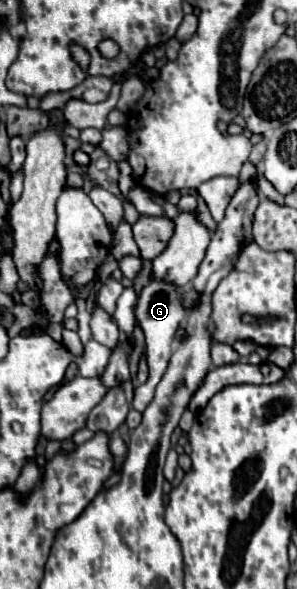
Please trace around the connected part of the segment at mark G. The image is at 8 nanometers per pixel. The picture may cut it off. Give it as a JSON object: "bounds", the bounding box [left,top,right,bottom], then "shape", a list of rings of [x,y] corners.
{"bounds":[133,281,185,411],"shape":[[[151,281],[141,291],[141,297],[139,297],[137,309],[135,309],[135,317],[139,319],[139,323],[141,323],[143,331],[145,331],[145,351],[147,351],[147,363],[149,363],[149,377],[147,377],[147,381],[143,385],[139,385],[135,389],[133,409],[145,411],[145,407],[153,399],[157,383],[161,381],[161,377],[163,377],[163,373],[167,369],[167,363],[169,363],[169,357],[171,357],[171,343],[175,339],[175,331],[177,331],[179,323],[185,317],[185,309],[183,309],[179,293],[177,293],[177,289],[173,285],[167,285],[167,283],[161,283],[161,281]]]}

